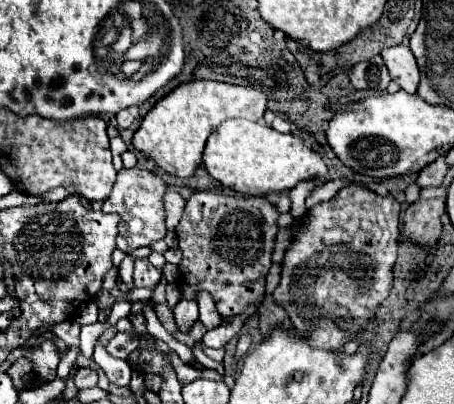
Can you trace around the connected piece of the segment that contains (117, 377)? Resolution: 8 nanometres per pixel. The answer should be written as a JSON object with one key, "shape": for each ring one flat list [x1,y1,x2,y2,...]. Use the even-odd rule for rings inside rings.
{"shape":[[103,345,95,347,93,361,105,371,105,375,107,375,107,379,111,383,115,383,117,387,127,387,129,385,132,375,131,365,127,361,123,361,123,359,115,359,115,357,107,355]]}

